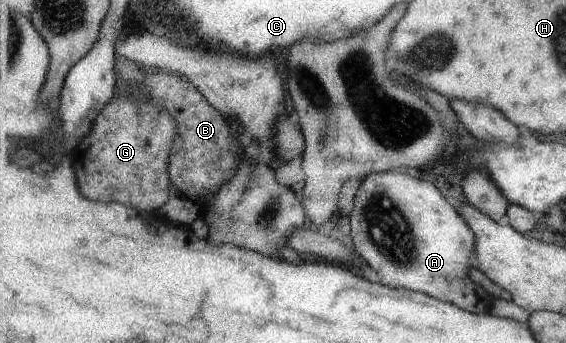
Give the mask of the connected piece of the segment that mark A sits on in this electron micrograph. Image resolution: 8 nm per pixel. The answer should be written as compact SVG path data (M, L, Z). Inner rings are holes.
M389 171L369 174L356 192L349 232L356 253L374 267L384 285L392 289L422 291L474 313L489 313L491 310L493 300L487 299L480 285L470 277L470 268L476 266L477 236L459 210L450 205L431 182Z

